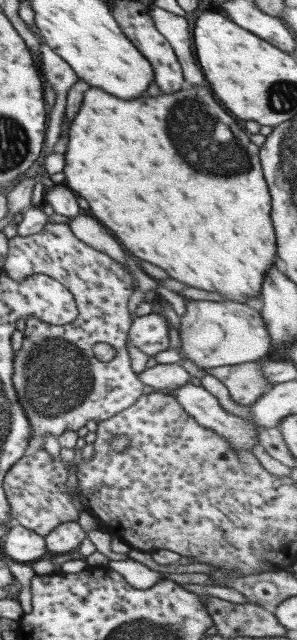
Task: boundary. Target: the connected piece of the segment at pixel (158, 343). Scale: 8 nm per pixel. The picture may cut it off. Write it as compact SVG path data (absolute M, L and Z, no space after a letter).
M150 312L147 315L136 316L130 322L127 342L133 344L147 356L154 356L159 351L165 351L169 346L169 322L160 312Z

